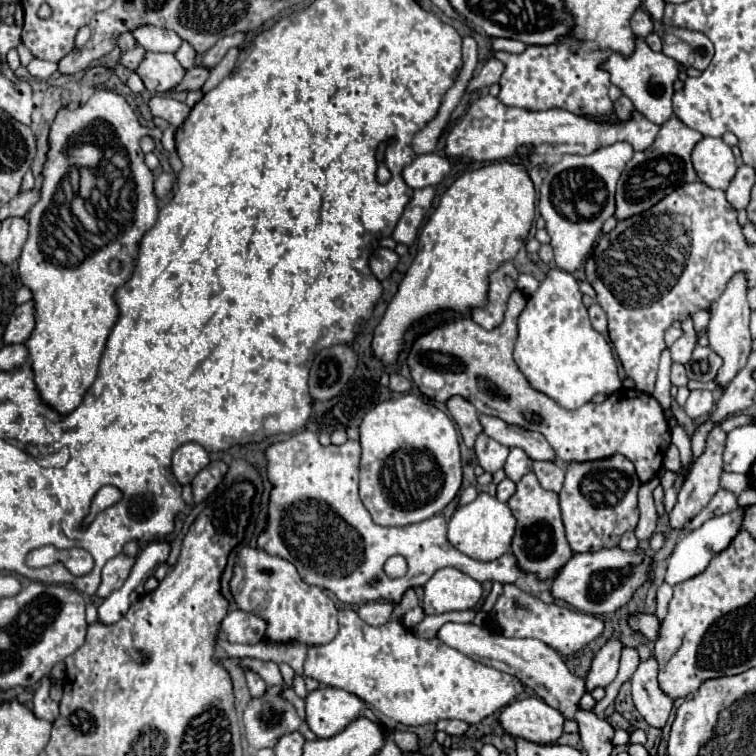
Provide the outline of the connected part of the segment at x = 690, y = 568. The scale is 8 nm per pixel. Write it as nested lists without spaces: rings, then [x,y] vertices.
[[[738,506],[736,510],[728,512],[728,514],[722,514],[722,516],[714,516],[710,520],[706,520],[700,528],[692,530],[684,540],[680,540],[668,560],[668,570],[666,570],[666,582],[670,586],[676,586],[680,582],[686,582],[698,574],[702,574],[710,560],[714,556],[718,556],[722,550],[728,548],[728,544],[732,542],[732,538],[738,534],[738,530],[742,528],[742,520],[744,520],[744,514],[746,514],[746,506]]]

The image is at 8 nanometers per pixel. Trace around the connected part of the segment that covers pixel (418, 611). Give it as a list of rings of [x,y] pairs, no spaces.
[[[416,606],[416,608],[412,608],[412,610],[408,610],[404,616],[402,616],[402,624],[406,626],[406,628],[414,628],[420,620],[424,618],[424,614],[422,614],[422,608],[420,606]]]

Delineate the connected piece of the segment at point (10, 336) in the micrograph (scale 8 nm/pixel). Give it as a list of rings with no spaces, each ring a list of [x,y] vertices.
[[[28,300],[26,304],[16,306],[16,310],[12,312],[10,322],[6,326],[6,332],[4,332],[6,344],[24,344],[30,338],[34,326],[36,326],[34,312],[36,312],[34,300]]]

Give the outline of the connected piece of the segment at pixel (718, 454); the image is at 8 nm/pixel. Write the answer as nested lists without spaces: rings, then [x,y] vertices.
[[[716,426],[706,442],[706,452],[692,464],[692,470],[678,494],[678,502],[670,512],[670,526],[674,530],[684,528],[720,490],[724,442],[726,432]]]

